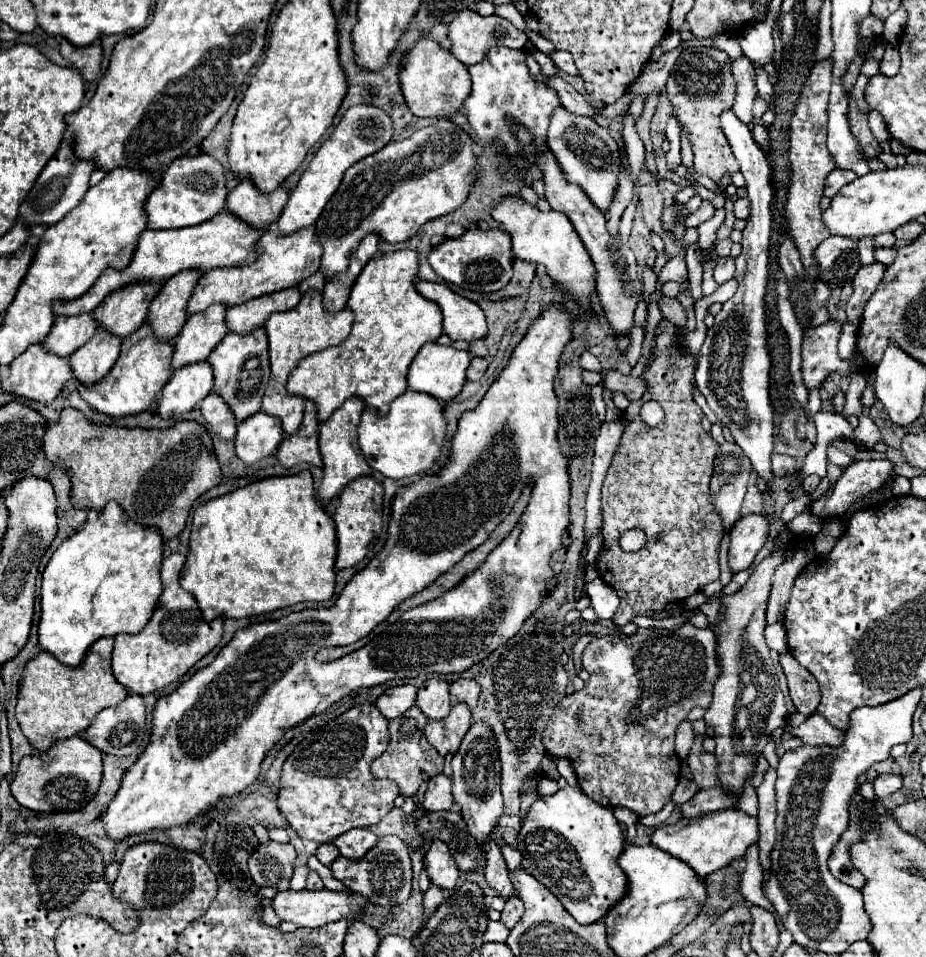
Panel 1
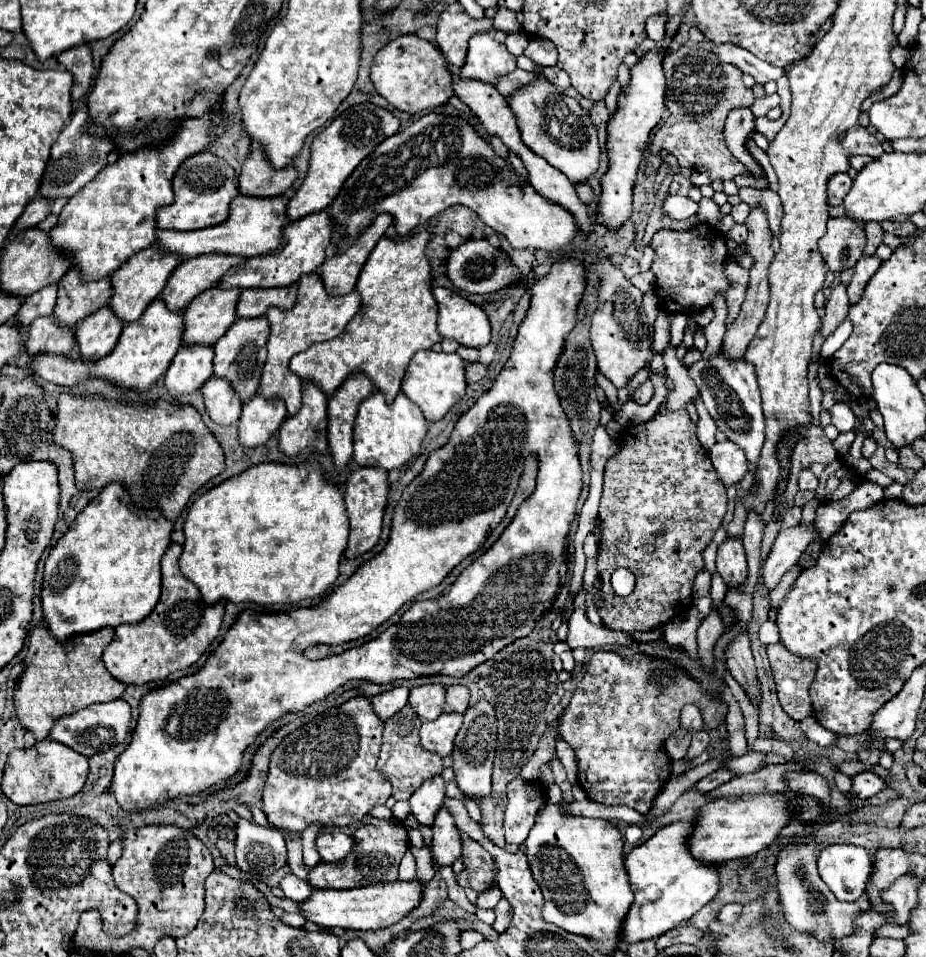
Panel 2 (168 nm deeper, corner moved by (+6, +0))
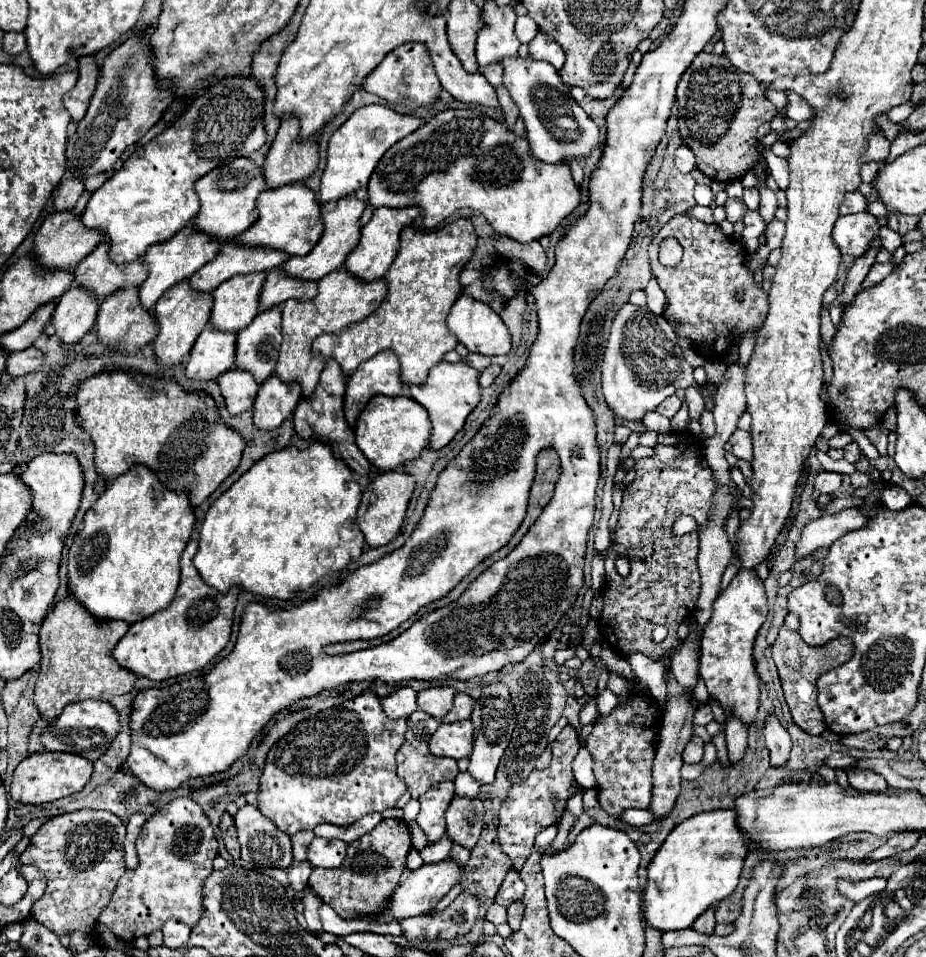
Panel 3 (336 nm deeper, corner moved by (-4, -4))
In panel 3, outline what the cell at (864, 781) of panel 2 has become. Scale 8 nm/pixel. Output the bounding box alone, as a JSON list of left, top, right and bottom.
[848,770,888,792]

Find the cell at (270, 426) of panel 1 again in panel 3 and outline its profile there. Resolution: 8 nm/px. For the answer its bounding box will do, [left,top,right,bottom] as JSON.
[254,374,302,430]

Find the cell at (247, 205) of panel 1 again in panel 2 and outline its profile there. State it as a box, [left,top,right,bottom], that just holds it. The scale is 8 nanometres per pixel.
[238,148,298,198]

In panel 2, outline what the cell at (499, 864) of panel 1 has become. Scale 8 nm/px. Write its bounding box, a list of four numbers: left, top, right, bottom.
[476,884,502,908]

